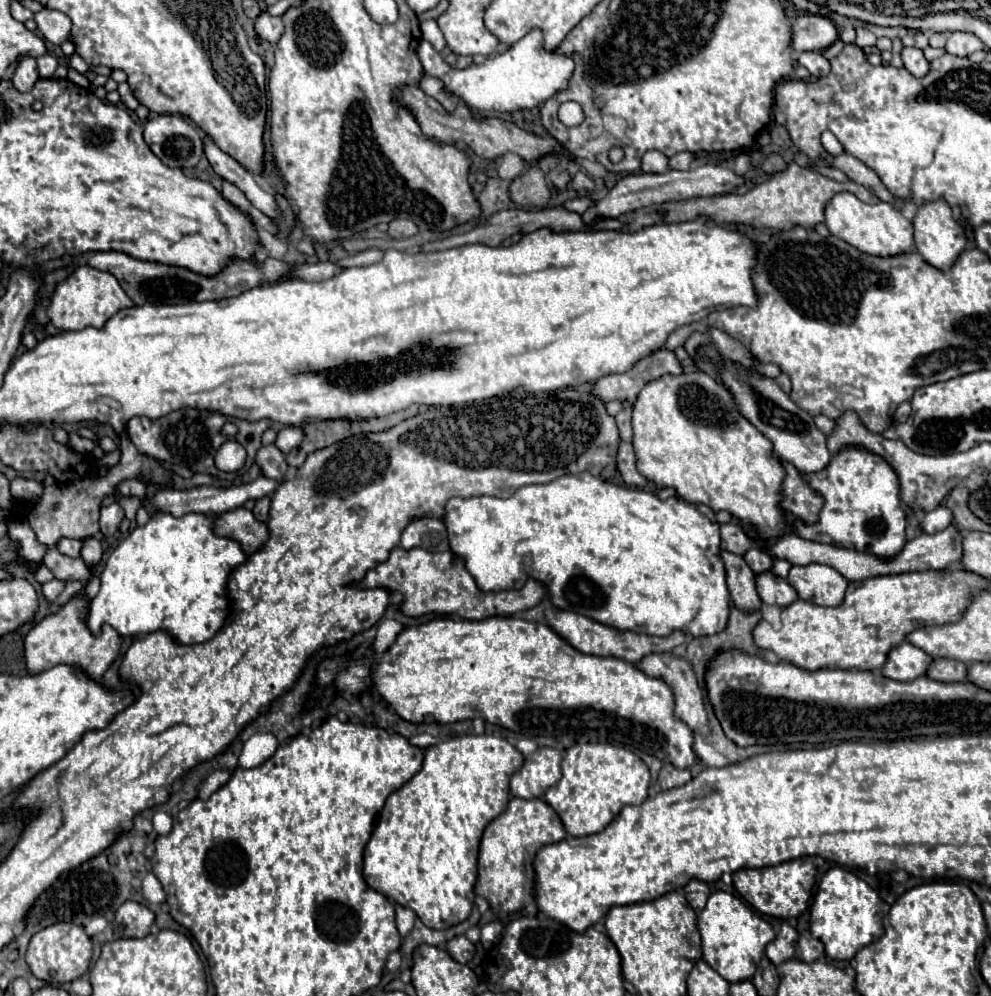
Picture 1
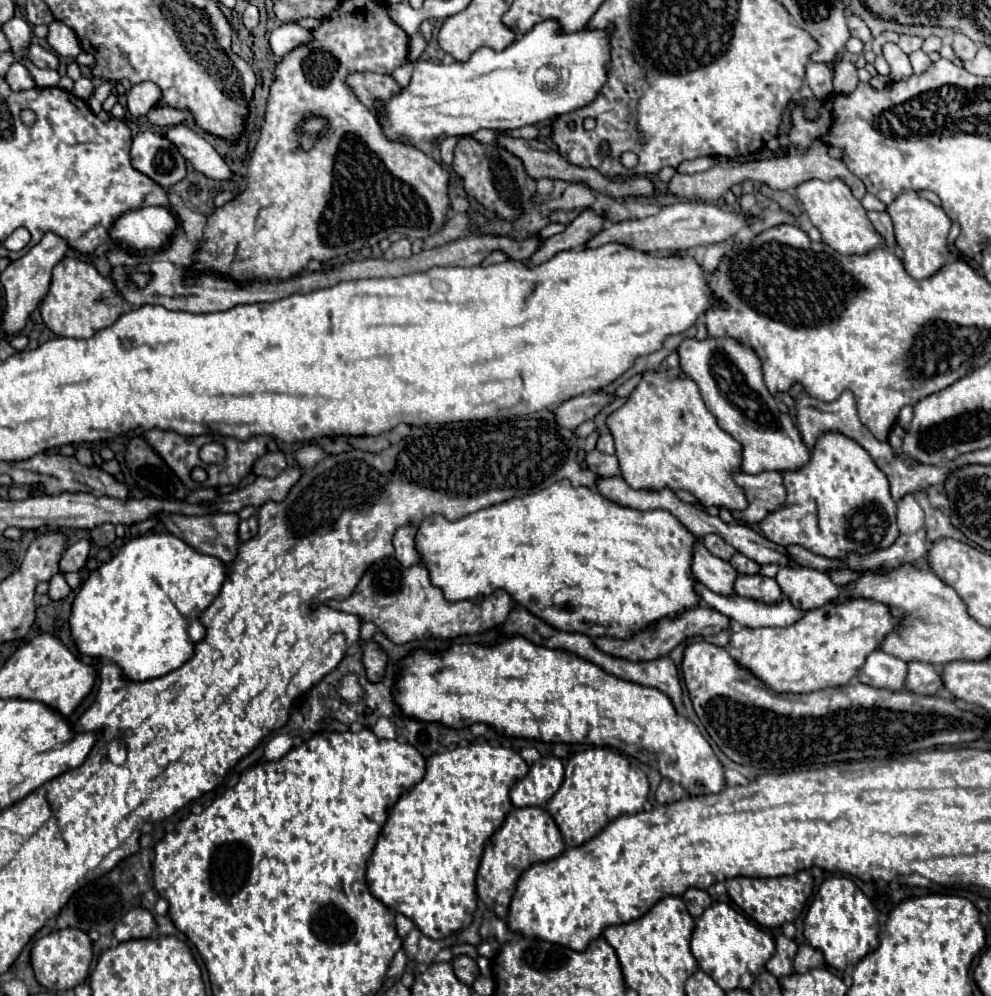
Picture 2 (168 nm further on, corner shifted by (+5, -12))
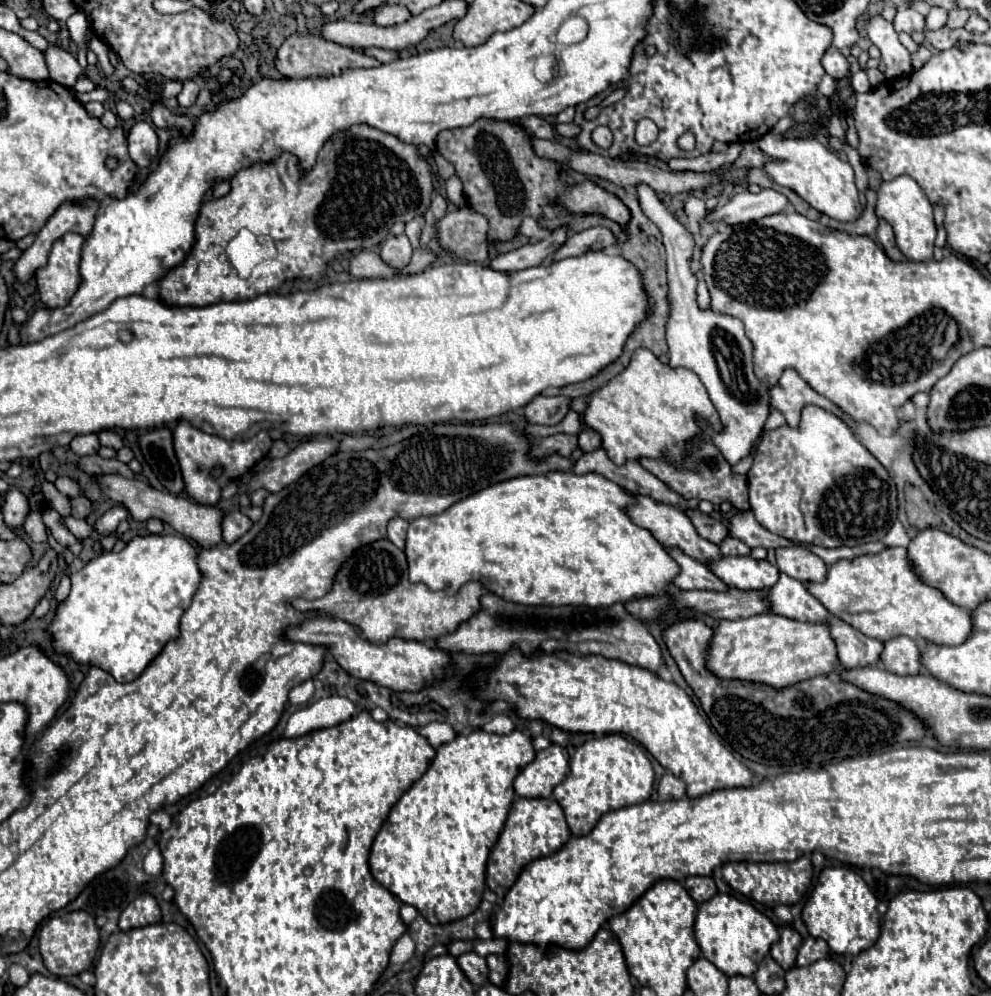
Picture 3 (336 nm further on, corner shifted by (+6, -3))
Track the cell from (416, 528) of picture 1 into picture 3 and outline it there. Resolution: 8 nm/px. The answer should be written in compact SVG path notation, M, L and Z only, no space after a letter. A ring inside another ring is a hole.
M394 517L394 519L388 523L388 539L390 539L398 549L404 549L406 529L408 529L408 521L406 521L406 519Z

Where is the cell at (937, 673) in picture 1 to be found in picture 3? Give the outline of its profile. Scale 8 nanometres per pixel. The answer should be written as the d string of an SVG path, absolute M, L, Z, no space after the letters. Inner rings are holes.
M904 635L884 641L884 651L880 653L880 661L884 669L896 675L916 675L922 669L920 647L910 637Z

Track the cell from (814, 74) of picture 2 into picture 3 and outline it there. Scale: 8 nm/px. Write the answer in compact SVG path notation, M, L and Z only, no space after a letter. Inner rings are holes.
M828 49L826 55L824 55L824 59L822 59L822 65L824 65L826 73L828 73L830 77L834 77L834 79L842 79L842 77L846 77L848 71L850 71L848 59L846 59L838 49Z

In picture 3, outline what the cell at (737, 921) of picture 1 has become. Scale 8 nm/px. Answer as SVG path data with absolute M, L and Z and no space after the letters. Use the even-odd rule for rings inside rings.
M716 893L698 907L694 931L704 957L728 977L754 975L754 969L758 969L762 959L770 953L770 945L778 941L778 929L764 913L752 903L722 893Z

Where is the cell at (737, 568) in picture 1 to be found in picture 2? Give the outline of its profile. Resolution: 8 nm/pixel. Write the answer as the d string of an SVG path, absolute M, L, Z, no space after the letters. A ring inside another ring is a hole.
M701 542L693 550L691 570L695 578L701 584L705 584L709 590L717 594L727 594L727 596L735 594L733 586L735 586L735 578L739 576L737 570L729 562L713 556Z

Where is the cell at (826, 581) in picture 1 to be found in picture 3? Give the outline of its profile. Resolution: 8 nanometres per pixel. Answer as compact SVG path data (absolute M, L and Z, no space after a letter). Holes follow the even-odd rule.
M790 545L790 547L778 547L776 549L776 565L782 573L786 573L792 579L798 581L824 581L826 577L826 563L810 553L810 549L802 545Z

